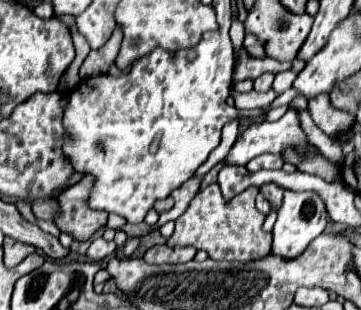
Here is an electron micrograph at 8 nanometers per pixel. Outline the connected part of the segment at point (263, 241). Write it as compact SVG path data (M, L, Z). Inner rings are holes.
M212 183L198 191L198 195L192 199L188 209L176 219L176 229L168 237L166 245L192 245L198 249L204 249L212 259L236 259L236 261L256 261L264 259L272 253L272 233L266 233L262 229L264 213L260 213L254 205L258 195L256 187L248 187L240 195L234 195L232 199L224 199L220 185Z

